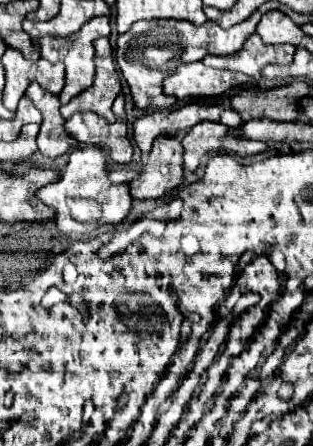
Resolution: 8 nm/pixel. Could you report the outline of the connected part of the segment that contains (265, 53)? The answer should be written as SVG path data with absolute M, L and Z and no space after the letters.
M251 34L243 48L231 56L205 56L203 64L213 68L225 68L235 72L245 72L247 76L259 80L261 70L267 64L291 64L295 48L291 44L263 44L257 34Z

